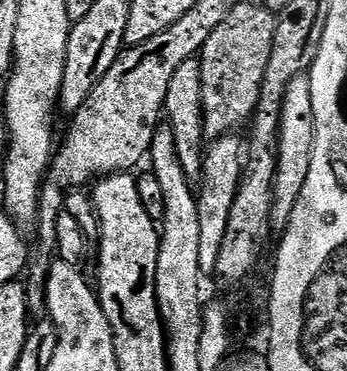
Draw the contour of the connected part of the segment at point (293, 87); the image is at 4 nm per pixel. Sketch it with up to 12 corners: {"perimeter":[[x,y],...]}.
{"perimeter":[[309,77],[288,84],[272,218],[290,221],[314,143]]}

